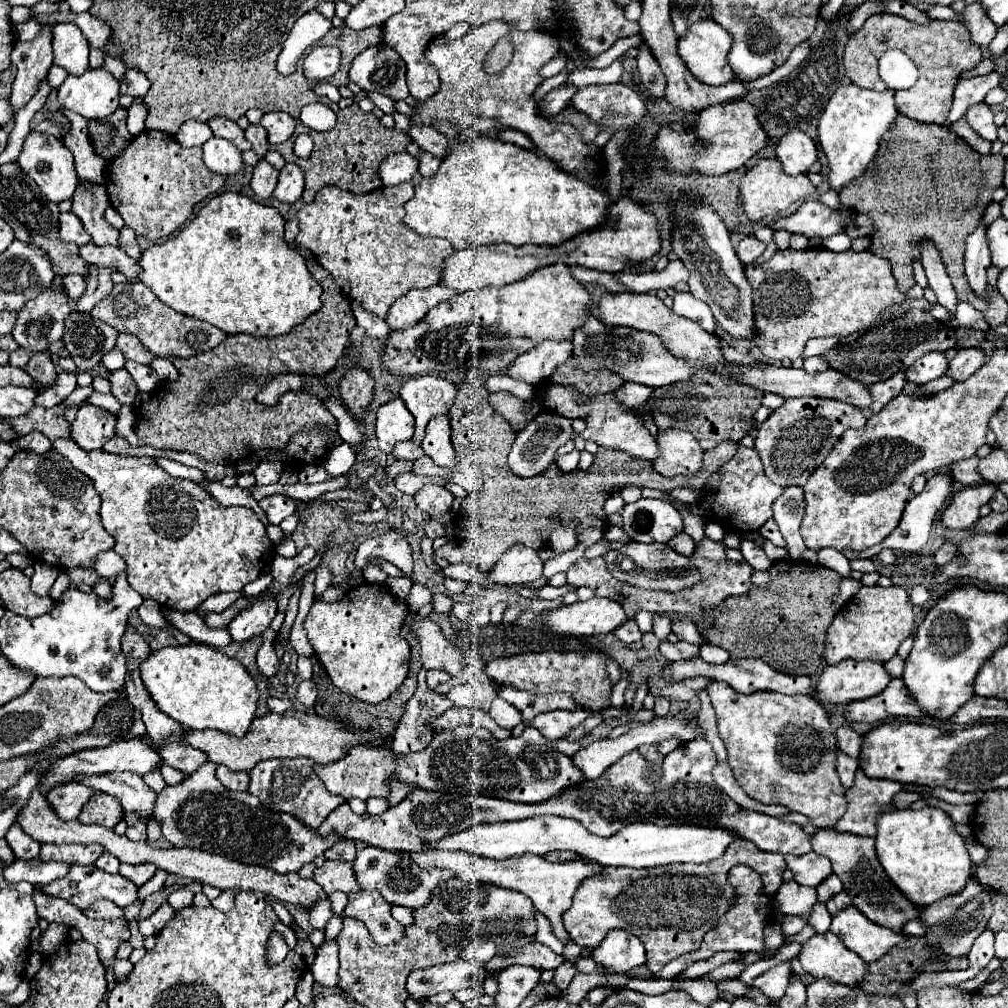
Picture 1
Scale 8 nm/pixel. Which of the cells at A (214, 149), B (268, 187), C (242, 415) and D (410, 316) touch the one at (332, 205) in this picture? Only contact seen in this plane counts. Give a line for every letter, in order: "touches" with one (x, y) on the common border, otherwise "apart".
A: apart
B: apart
C: touches (332, 277)
D: touches (406, 292)

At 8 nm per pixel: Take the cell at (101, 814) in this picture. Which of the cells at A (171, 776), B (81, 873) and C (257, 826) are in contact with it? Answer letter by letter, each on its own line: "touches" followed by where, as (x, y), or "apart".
A: apart
B: apart
C: touches (119, 819)

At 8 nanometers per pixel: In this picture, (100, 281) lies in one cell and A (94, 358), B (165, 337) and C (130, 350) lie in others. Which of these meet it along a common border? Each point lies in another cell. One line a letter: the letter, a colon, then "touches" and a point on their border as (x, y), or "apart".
A: touches (81, 312)
B: touches (101, 300)
C: apart

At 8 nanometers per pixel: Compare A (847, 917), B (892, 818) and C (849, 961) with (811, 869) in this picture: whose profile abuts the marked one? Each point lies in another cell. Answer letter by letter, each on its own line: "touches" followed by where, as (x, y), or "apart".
A: apart
B: apart
C: apart

